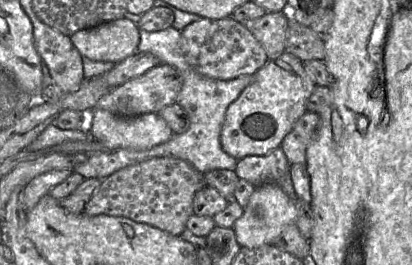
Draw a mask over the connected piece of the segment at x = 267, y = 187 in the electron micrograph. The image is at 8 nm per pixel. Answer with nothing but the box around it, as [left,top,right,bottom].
[233,184,297,248]

